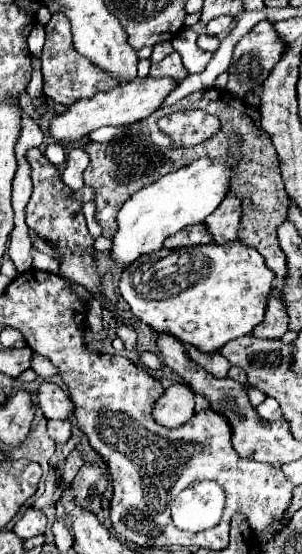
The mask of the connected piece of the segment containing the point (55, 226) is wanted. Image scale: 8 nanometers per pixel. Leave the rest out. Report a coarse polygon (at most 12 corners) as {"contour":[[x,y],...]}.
{"contour":[[39,148],[27,150],[27,226],[93,296],[99,276],[81,202]]}

